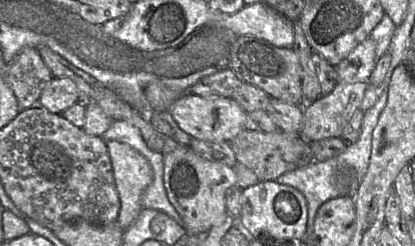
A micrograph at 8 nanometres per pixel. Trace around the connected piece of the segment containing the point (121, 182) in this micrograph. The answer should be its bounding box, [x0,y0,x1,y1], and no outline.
[105,142,153,230]

